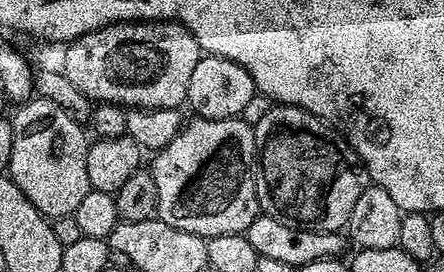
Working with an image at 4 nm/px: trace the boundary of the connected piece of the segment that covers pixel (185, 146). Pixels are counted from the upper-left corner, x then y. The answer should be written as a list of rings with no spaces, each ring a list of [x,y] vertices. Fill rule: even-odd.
[[[242,116],[229,119],[195,117],[184,124],[179,134],[163,149],[154,154],[155,162],[149,165],[153,183],[157,183],[158,220],[169,223],[181,231],[189,231],[201,238],[217,235],[246,234],[249,223],[260,216],[261,210],[255,186],[257,146],[255,131],[243,122]]]

